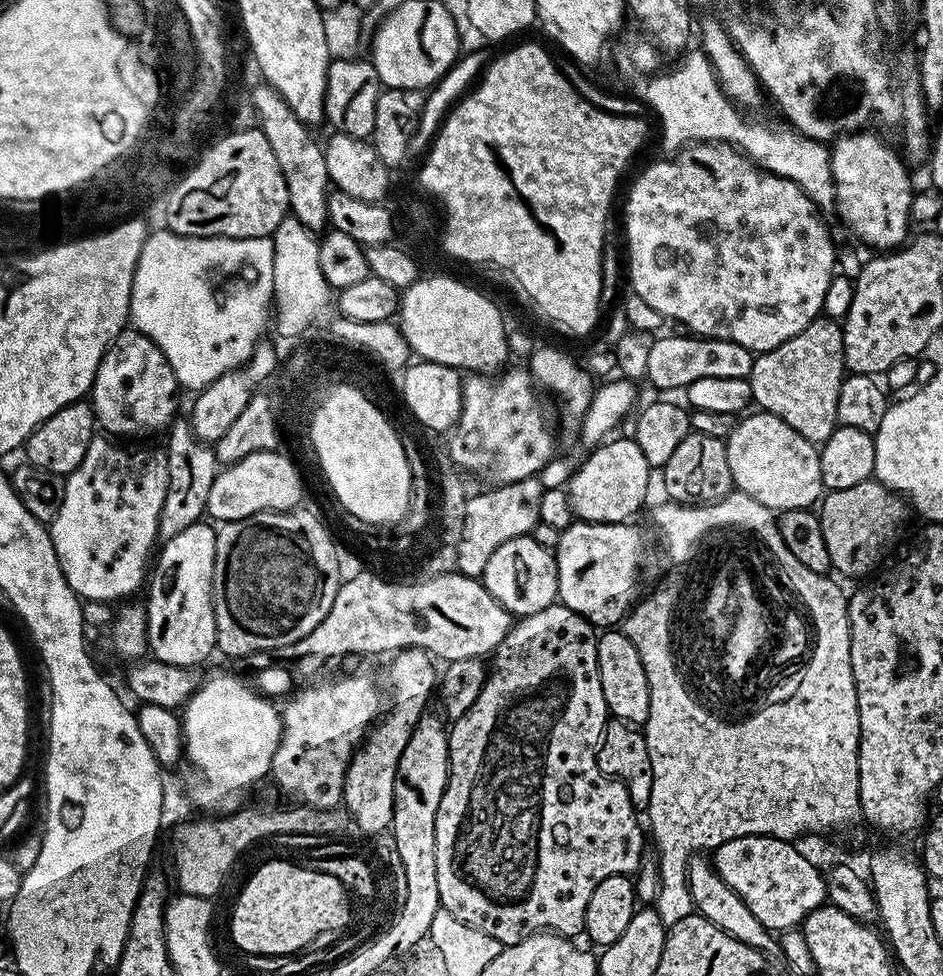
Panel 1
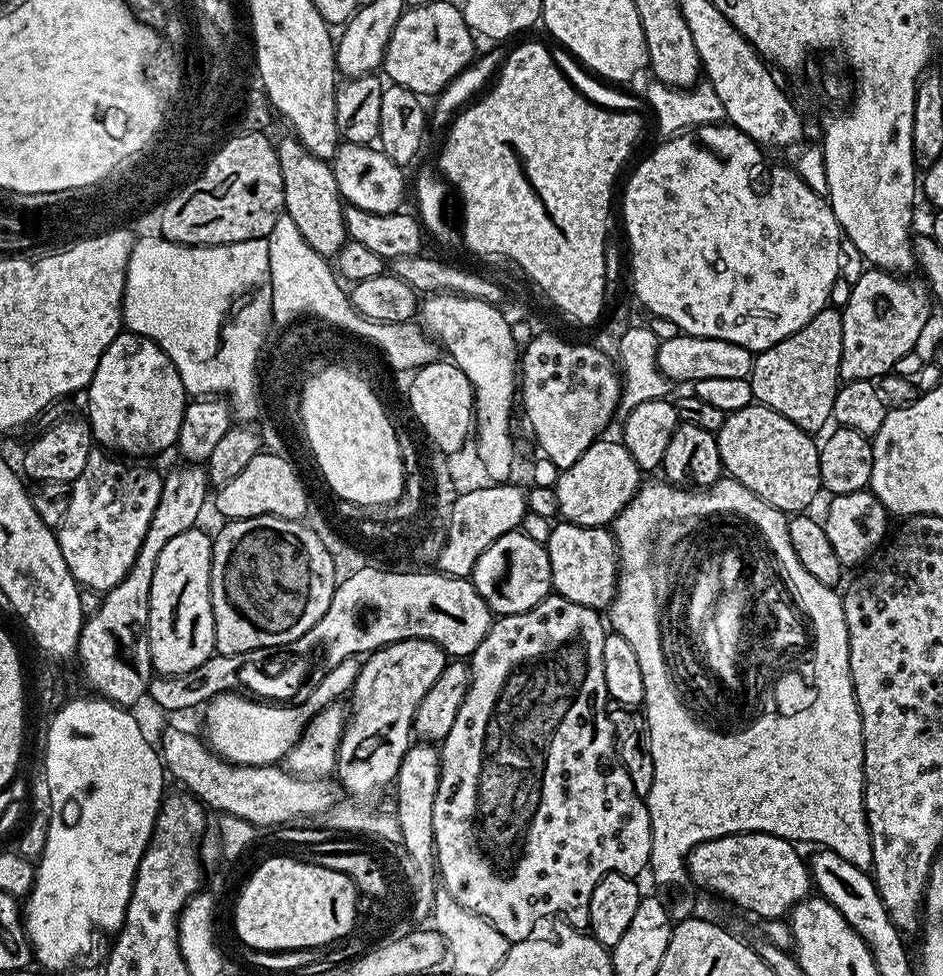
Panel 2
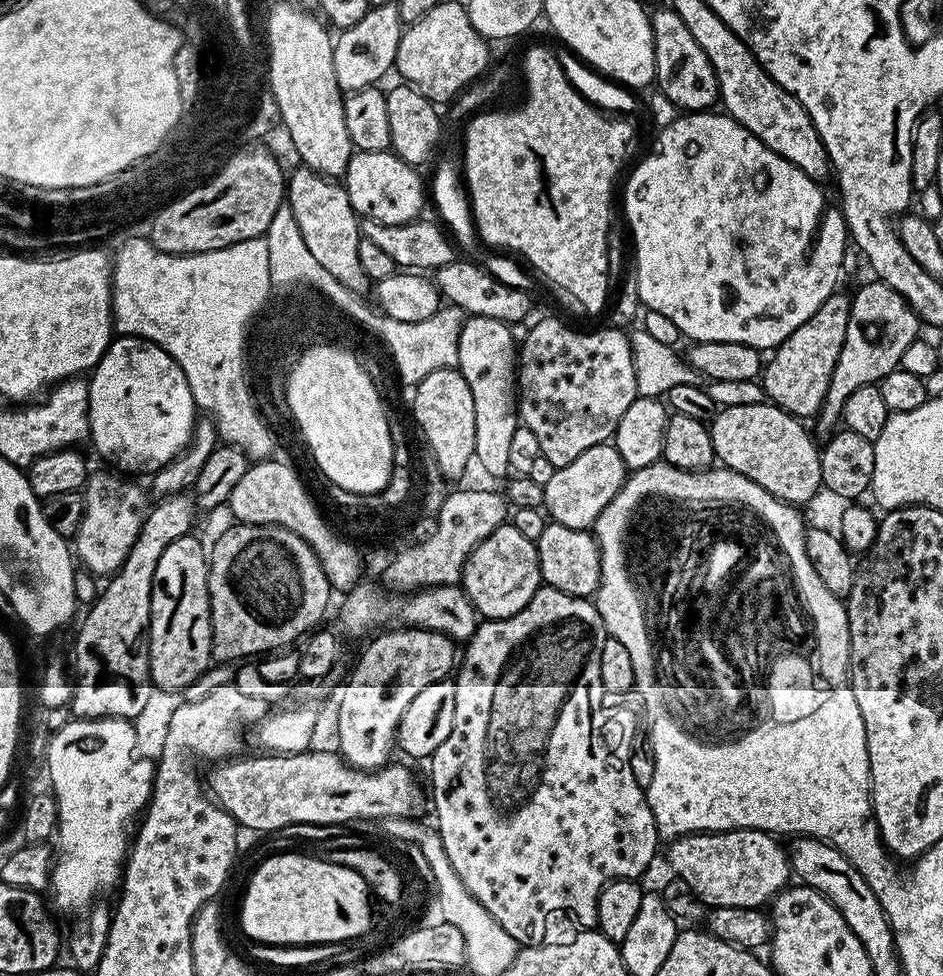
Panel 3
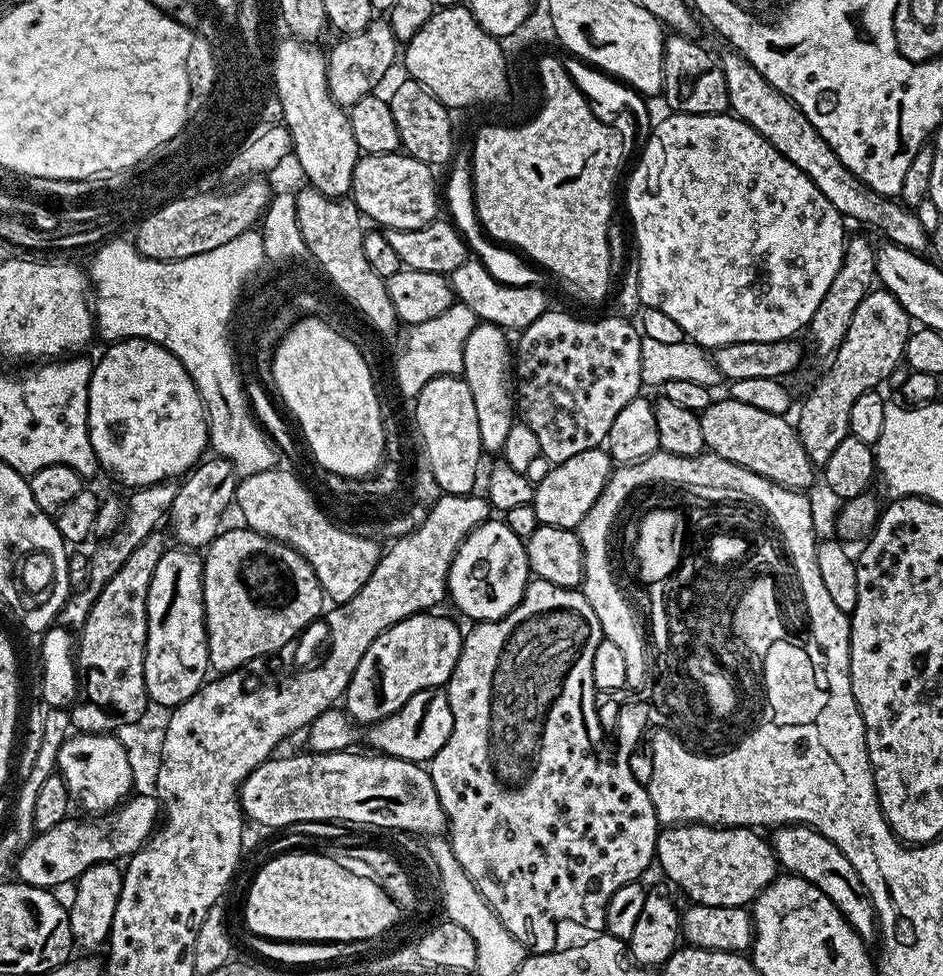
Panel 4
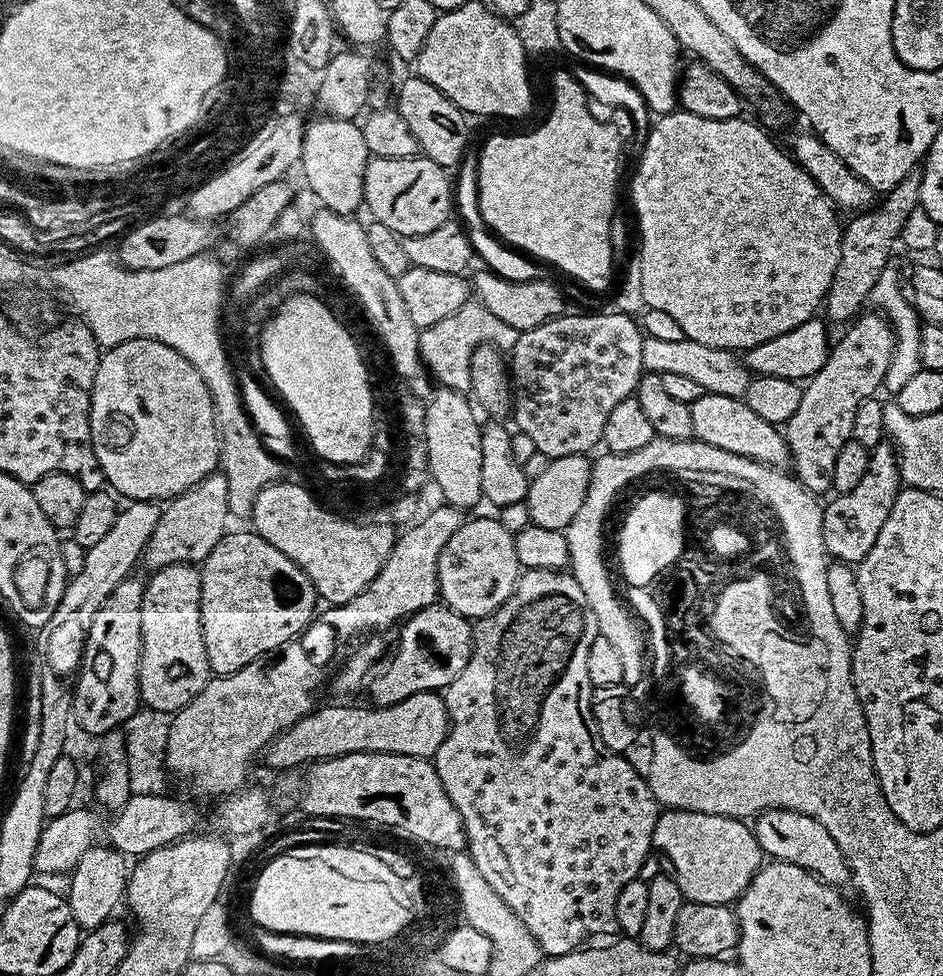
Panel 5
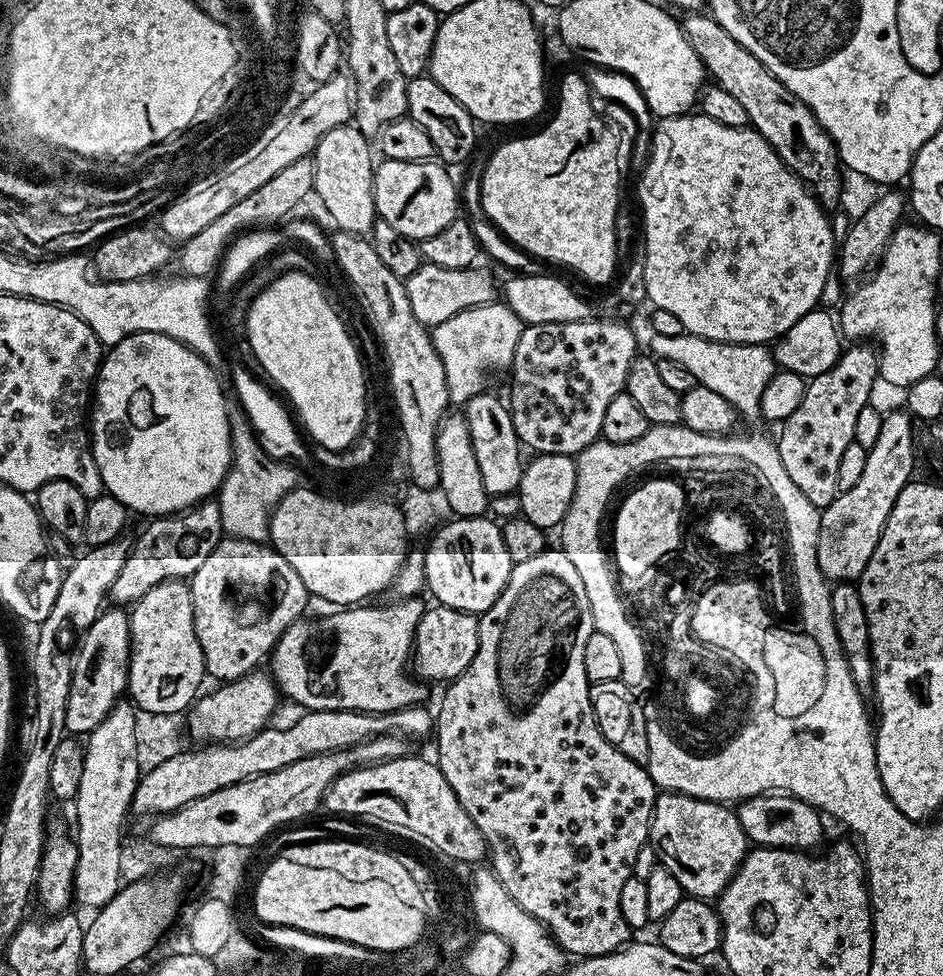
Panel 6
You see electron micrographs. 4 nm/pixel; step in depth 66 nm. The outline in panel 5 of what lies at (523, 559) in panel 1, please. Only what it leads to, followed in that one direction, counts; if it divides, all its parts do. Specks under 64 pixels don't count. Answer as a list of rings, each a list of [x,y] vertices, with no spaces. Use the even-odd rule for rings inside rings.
[[[465,519],[450,537],[438,558],[439,599],[458,614],[483,618],[502,607],[522,575],[518,554],[514,550],[515,535],[502,526],[499,519]]]

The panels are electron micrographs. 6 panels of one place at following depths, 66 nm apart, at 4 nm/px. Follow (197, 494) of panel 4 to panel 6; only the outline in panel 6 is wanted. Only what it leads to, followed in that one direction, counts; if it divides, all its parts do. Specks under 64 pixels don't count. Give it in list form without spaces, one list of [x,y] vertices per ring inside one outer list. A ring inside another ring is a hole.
[[[201,502],[194,508],[171,516],[149,519],[140,537],[131,541],[131,548],[122,572],[110,586],[107,599],[116,606],[128,606],[154,590],[163,580],[187,581],[210,558],[214,546],[225,539],[226,533],[220,517],[220,505],[216,502]]]

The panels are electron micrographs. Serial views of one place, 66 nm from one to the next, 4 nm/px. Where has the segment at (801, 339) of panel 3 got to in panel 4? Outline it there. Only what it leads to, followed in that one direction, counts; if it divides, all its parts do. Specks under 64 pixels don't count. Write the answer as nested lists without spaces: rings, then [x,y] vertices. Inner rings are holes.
[[[864,236],[847,237],[842,266],[838,266],[838,274],[834,274],[834,282],[830,282],[830,290],[826,290],[826,298],[818,302],[818,310],[814,310],[814,318],[806,329],[807,335],[812,335],[818,351],[825,354],[836,351],[842,338],[846,338],[846,330],[850,330],[850,321],[854,319],[862,298],[866,298],[866,294],[873,291],[877,283],[876,249],[877,245],[871,244]]]

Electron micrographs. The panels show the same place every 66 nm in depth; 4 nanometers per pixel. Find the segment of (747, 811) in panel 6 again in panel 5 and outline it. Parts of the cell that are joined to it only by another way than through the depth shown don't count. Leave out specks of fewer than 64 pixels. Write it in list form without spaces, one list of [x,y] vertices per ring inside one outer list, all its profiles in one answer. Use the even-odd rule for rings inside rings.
[[[768,808],[755,817],[754,831],[765,857],[802,866],[802,870],[812,872],[823,884],[831,884],[833,888],[843,889],[844,883],[847,885],[851,881],[852,869],[848,867],[842,850],[838,850],[838,842],[834,842],[830,830],[826,830],[822,822],[810,818],[810,814],[789,808]]]

